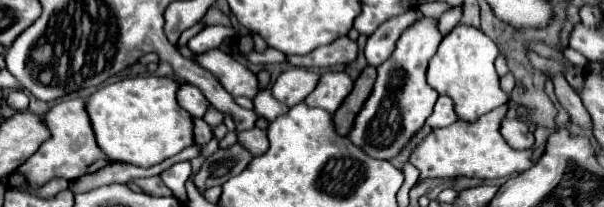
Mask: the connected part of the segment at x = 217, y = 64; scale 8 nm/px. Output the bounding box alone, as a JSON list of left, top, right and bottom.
[194,49,258,97]

